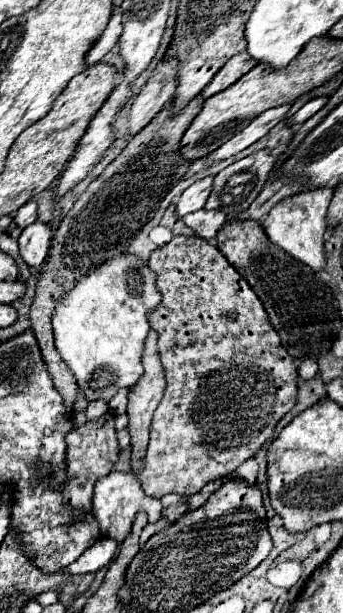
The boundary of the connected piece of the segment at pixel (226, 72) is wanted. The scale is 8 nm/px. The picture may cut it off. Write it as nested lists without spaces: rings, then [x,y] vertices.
[[[239,52],[233,58],[227,60],[227,64],[217,72],[217,76],[209,82],[209,86],[205,86],[205,90],[201,92],[201,96],[207,100],[209,96],[225,90],[227,86],[235,84],[243,74],[247,74],[257,62],[253,62],[253,58],[247,52]]]

